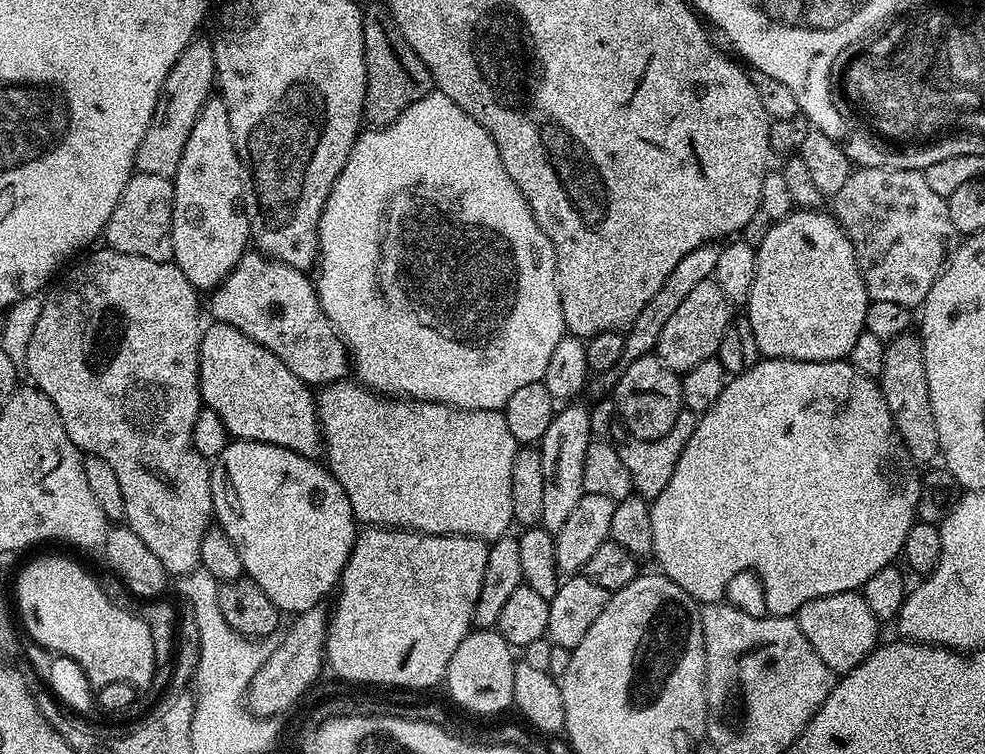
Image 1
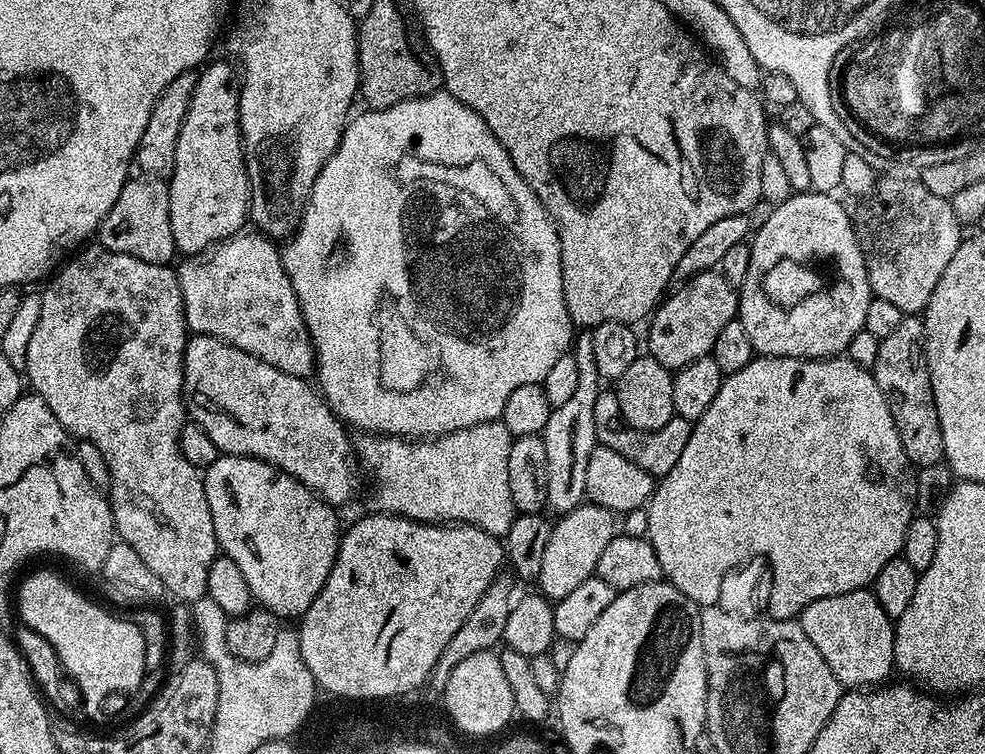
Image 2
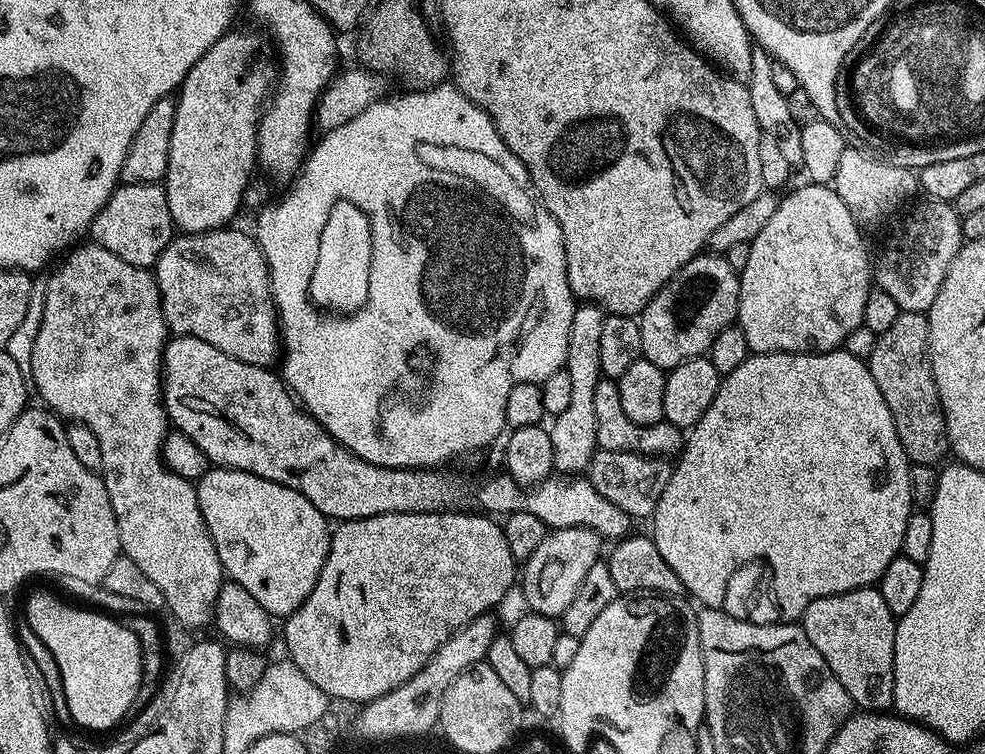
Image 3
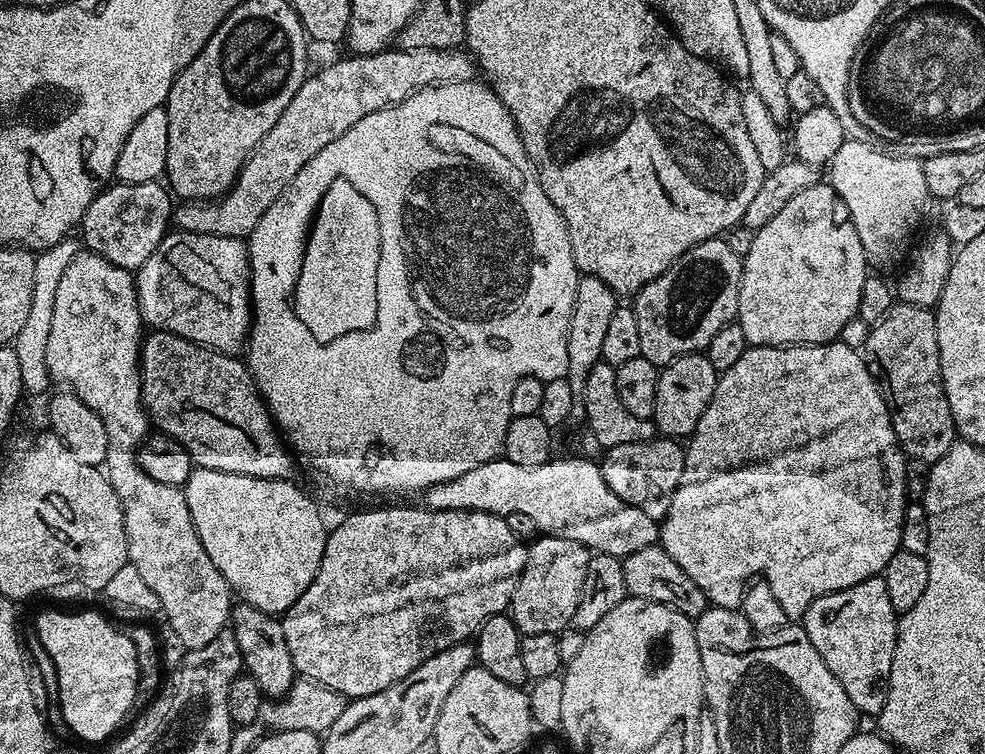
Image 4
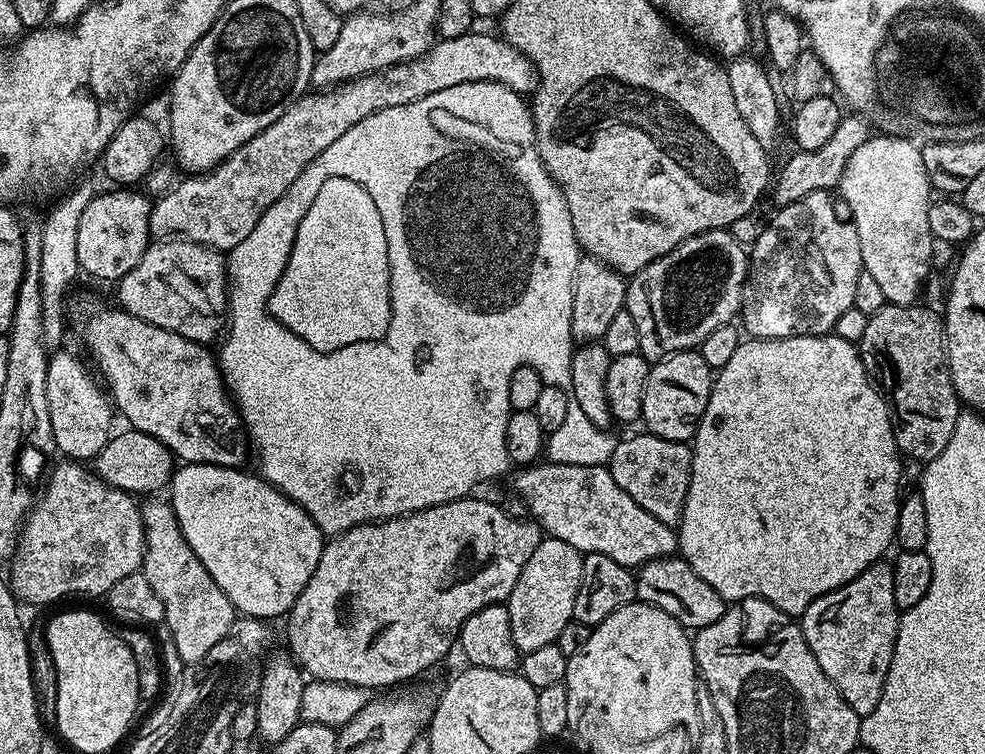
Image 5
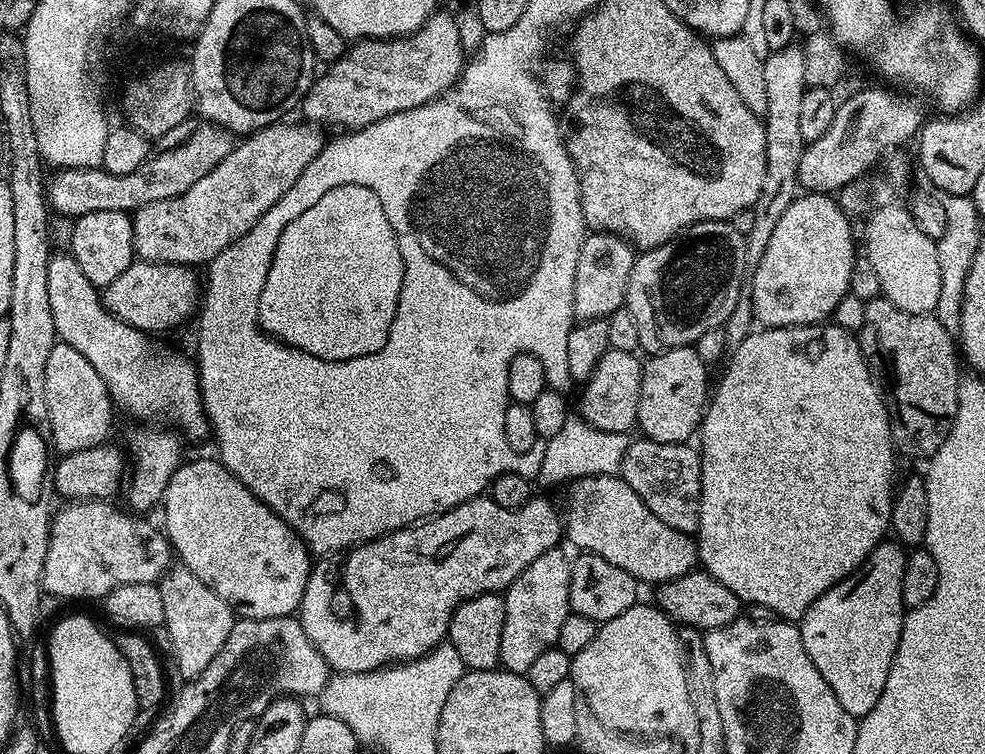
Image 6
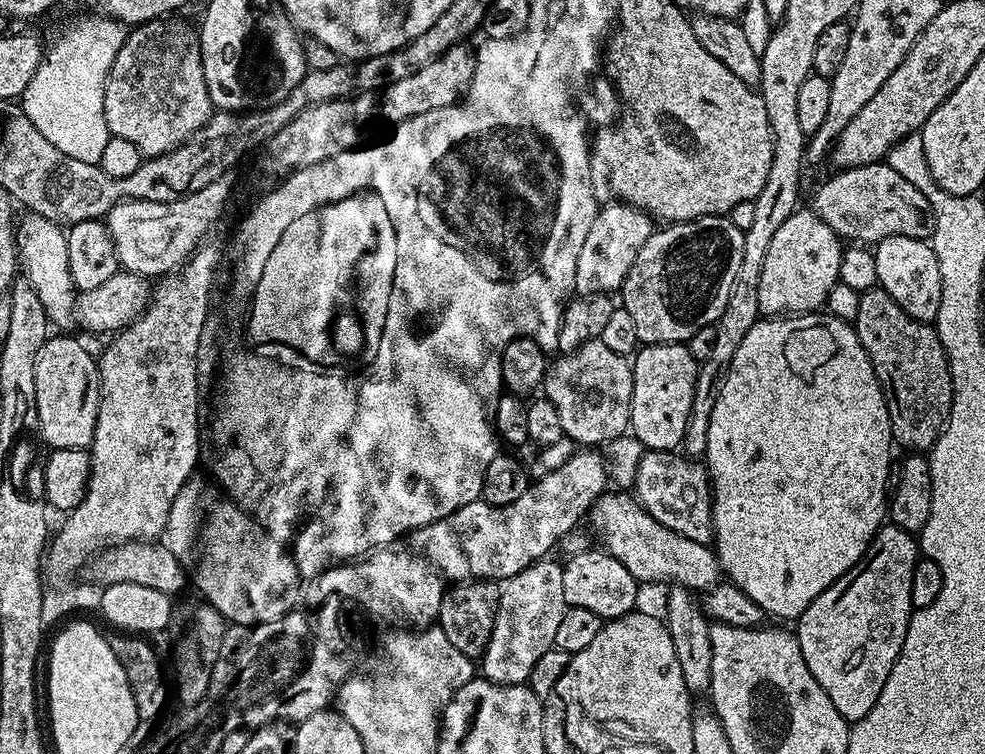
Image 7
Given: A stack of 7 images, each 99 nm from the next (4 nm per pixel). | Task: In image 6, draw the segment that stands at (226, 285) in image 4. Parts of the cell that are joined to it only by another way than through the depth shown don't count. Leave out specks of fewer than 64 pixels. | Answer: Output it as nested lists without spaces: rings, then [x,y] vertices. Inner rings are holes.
[[[137,259],[123,274],[118,274],[110,286],[102,289],[104,307],[139,332],[164,332],[197,315],[202,300],[202,284],[196,281],[192,272],[195,271],[186,264],[159,264]]]

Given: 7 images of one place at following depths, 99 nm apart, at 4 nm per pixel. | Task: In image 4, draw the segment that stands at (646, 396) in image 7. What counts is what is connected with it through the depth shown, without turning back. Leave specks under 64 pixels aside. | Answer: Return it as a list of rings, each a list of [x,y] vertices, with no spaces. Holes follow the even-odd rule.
[[[692,352],[689,356],[680,356],[676,360],[671,360],[669,364],[663,365],[659,369],[658,390],[654,394],[654,414],[652,419],[656,421],[657,433],[663,434],[668,438],[691,437],[692,432],[698,426],[698,418],[710,406],[710,398],[714,398],[714,386],[718,373],[714,366],[710,366],[707,355],[699,352]]]

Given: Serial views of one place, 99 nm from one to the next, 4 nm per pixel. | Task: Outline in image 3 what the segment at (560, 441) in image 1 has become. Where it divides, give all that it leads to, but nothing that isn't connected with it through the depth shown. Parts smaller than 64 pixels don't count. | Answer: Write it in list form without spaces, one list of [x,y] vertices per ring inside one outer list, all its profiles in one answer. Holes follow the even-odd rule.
[[[584,302],[579,305],[574,314],[574,322],[570,322],[570,342],[566,350],[566,362],[563,371],[570,374],[571,397],[567,410],[554,417],[550,424],[550,442],[554,446],[554,469],[560,474],[580,474],[587,469],[592,461],[592,453],[597,451],[596,427],[594,426],[594,386],[602,379],[600,367],[600,335],[602,335],[602,322],[606,313],[599,304]]]

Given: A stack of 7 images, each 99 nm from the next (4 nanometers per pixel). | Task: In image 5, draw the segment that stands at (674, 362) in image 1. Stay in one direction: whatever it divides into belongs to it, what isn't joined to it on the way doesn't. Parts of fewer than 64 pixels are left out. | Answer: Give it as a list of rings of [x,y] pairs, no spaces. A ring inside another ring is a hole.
[[[723,228],[706,230],[697,236],[686,238],[662,258],[650,262],[641,272],[627,281],[626,307],[630,318],[638,326],[639,353],[649,362],[663,360],[673,352],[695,349],[718,326],[733,323],[737,319],[740,304],[744,300],[744,281],[748,279],[749,253]]]

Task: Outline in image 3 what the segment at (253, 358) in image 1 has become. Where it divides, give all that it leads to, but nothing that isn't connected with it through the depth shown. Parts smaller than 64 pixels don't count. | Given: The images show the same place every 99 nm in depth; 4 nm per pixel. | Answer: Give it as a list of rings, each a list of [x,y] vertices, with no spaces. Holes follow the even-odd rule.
[[[172,336],[164,346],[164,366],[162,369],[162,391],[164,408],[168,411],[171,427],[191,438],[198,450],[206,454],[209,465],[233,468],[282,486],[298,490],[322,515],[332,522],[374,518],[378,514],[398,514],[399,512],[450,512],[472,510],[477,504],[484,514],[495,514],[503,518],[509,512],[529,512],[534,518],[542,518],[549,530],[554,528],[593,528],[605,541],[623,540],[633,531],[633,517],[627,516],[614,502],[606,502],[591,482],[580,474],[553,474],[540,484],[527,488],[514,482],[511,476],[484,476],[480,481],[468,476],[458,476],[448,470],[435,468],[379,468],[355,456],[343,448],[314,417],[305,412],[288,385],[279,375],[272,373],[271,367],[250,366],[250,362],[238,362],[230,354],[222,354],[218,346],[202,342],[193,336]]]

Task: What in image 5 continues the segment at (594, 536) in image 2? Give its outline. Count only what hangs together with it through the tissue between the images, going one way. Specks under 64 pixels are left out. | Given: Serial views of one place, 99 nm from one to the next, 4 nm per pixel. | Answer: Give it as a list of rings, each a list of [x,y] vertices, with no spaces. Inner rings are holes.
[[[551,538],[541,539],[538,550],[530,554],[530,562],[522,566],[522,574],[518,574],[518,582],[514,582],[506,601],[510,634],[514,634],[514,646],[519,652],[555,644],[558,634],[573,620],[574,594],[578,594],[578,582],[582,582],[583,561],[584,556],[574,546]]]

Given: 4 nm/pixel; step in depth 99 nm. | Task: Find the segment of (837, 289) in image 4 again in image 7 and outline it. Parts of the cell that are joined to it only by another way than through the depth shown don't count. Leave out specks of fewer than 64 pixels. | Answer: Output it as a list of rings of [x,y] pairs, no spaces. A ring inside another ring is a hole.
[[[797,210],[778,226],[774,238],[770,241],[770,250],[766,250],[766,262],[762,262],[762,278],[758,282],[758,306],[765,317],[771,318],[781,314],[803,314],[823,309],[828,302],[830,290],[840,279],[840,263],[842,262],[841,237],[837,236],[822,218],[818,218],[811,210]]]

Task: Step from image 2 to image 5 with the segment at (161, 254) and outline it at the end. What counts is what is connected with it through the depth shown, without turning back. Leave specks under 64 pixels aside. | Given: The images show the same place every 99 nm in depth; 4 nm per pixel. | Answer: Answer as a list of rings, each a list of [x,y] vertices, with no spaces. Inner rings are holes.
[[[140,190],[112,191],[116,192],[104,192],[85,203],[78,225],[78,262],[84,276],[119,282],[142,262],[142,254],[146,254],[153,239],[150,230],[153,201]]]

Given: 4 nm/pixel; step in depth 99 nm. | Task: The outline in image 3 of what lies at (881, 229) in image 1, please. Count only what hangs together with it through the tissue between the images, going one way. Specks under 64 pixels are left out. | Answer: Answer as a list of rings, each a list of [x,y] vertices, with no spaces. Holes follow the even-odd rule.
[[[921,199],[921,204],[904,220],[904,225],[885,242],[880,253],[875,253],[870,276],[875,287],[886,290],[902,312],[923,312],[927,314],[942,290],[946,270],[960,253],[966,241],[962,234],[961,215],[946,200]]]

